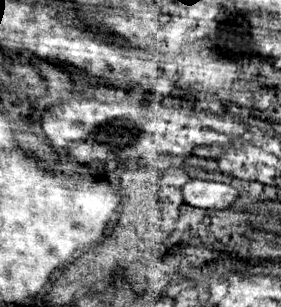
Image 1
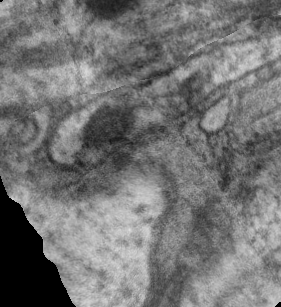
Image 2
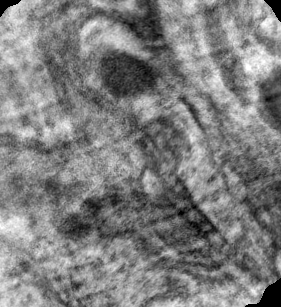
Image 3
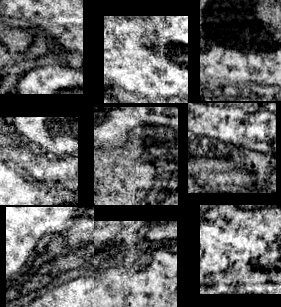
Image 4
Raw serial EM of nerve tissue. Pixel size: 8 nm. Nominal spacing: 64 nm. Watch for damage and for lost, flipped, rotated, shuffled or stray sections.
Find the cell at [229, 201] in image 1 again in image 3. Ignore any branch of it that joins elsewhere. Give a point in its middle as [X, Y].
[153, 187]

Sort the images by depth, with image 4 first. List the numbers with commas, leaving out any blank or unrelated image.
4, 3, 2, 1

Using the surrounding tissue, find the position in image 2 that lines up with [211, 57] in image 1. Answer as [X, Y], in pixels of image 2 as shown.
[104, 18]

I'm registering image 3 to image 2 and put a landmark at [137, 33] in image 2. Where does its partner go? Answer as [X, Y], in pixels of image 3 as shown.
[251, 127]

